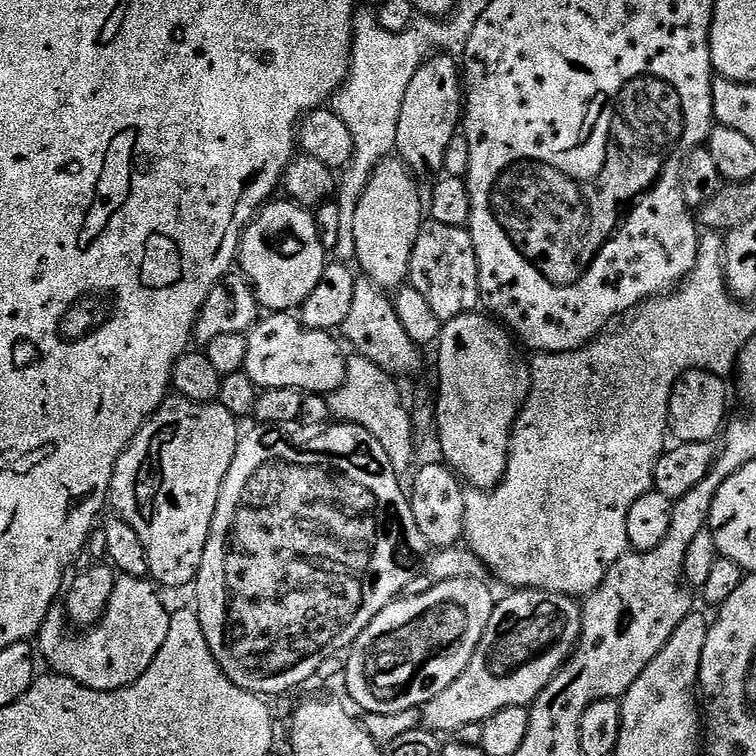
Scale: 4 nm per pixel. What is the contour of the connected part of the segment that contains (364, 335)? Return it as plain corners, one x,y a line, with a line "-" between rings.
360,274
356,277
354,303
350,306
350,314
346,314
342,336
345,341
348,339
352,343
351,351
355,355
370,358
370,362
382,366
382,370
397,378
416,376
425,367
426,362
420,357
421,345
416,344
410,334
406,334
402,322
398,322
393,297
369,276

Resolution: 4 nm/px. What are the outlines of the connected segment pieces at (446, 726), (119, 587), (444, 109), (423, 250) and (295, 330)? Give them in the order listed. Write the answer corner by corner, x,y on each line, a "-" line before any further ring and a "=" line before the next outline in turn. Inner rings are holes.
526,588
523,590
512,590
507,593
509,596
497,603
495,610
492,611
490,622
486,626
486,630
482,634
482,642
478,646
478,650
474,654
474,658
466,666
466,670
462,670
462,674
458,674
458,678
454,682
450,682
450,686
446,686
446,690
442,690
442,694
438,694
438,698
434,698
430,703
425,704
422,709
422,724
427,731
437,734
455,734
462,726
470,726
471,724
483,724
494,714
498,714
498,710
506,710
510,706
518,706
519,708
528,708
538,698
538,694
542,694
542,690
555,678
558,670
572,657
572,651
575,650
580,642
580,631
584,622
584,614
582,604
575,596
567,596
561,592
543,592
541,588
=
120,576
103,618
77,640
77,633
68,623
68,613
63,607
53,606
38,633
38,652
43,663
45,660
55,675
77,680
90,690
113,692
138,682
138,678
150,670
150,662
158,658
166,634
170,634
172,612
159,594
151,579
=
434,54
414,74
410,90
406,90
406,102
402,102
402,114
398,118
396,152
413,173
444,172
446,146
450,138
458,135
462,124
462,68
457,57
=
425,219
418,230
418,242
414,242
408,280
411,288
426,297
426,303
442,322
477,311
481,307
478,254
467,227
442,226
442,222
=
286,312
265,315
257,320
251,332
247,333
248,345
246,346
245,374
254,381
257,389
269,388
295,388
298,392
315,392
327,394
338,390
346,378
346,352
340,349
341,341
333,333
319,332
308,328
295,315

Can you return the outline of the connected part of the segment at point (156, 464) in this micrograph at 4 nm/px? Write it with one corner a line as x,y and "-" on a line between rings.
169,398
165,400
162,407
159,408
152,417
138,430
138,434
130,442
130,446
118,458
116,469
112,475
112,491
110,493
111,507
116,507
115,515
121,520
125,520
130,526
134,526
142,546
146,549
146,562
148,563
148,576
161,589
164,588
184,588
195,585
196,575
202,566
202,554
206,554
206,542
210,538
210,526
214,522
214,510
218,506
220,491
224,485
226,474
230,470
230,462
234,462
236,447
240,445
242,428
239,428
237,417
230,414
219,402
211,404
195,404
192,400
183,398

